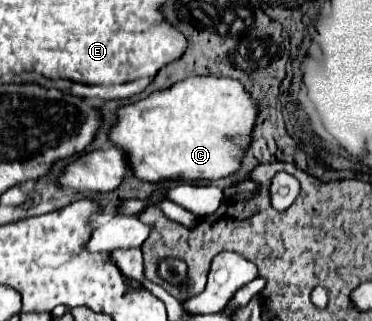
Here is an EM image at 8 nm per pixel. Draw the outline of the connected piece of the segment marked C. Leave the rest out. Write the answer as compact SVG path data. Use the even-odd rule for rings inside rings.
M187 77L167 89L161 89L161 91L153 91L151 95L147 95L145 99L137 101L137 103L131 103L131 105L123 105L117 109L117 123L111 127L109 131L109 141L119 147L123 153L125 153L125 159L127 159L127 165L129 165L129 173L135 177L135 179L141 179L141 181L153 181L153 183L161 183L161 181L211 181L211 179L221 179L221 177L227 177L231 173L235 173L239 169L239 161L241 161L241 155L245 153L247 145L249 145L249 133L253 129L253 123L255 123L255 115L257 115L257 107L255 107L255 101L249 99L249 93L245 91L245 87L241 87L241 83L233 81L233 79L225 79L225 77Z

